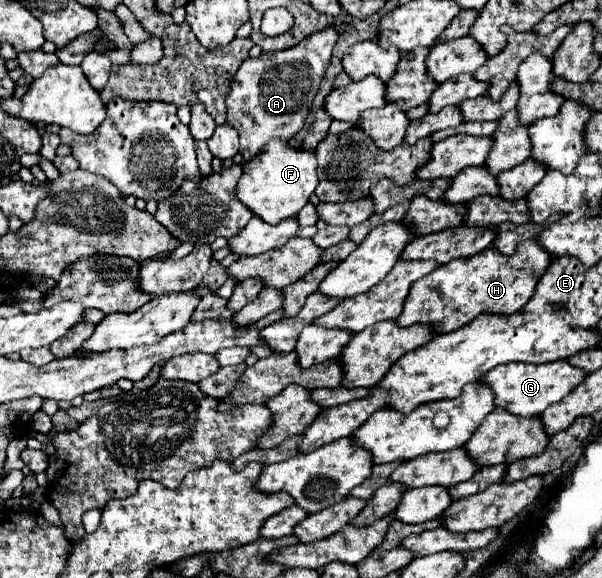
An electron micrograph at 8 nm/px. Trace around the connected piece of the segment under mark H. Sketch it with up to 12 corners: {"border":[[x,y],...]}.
{"border":[[534,238],[412,284],[398,324],[442,334],[514,314],[550,262]]}

